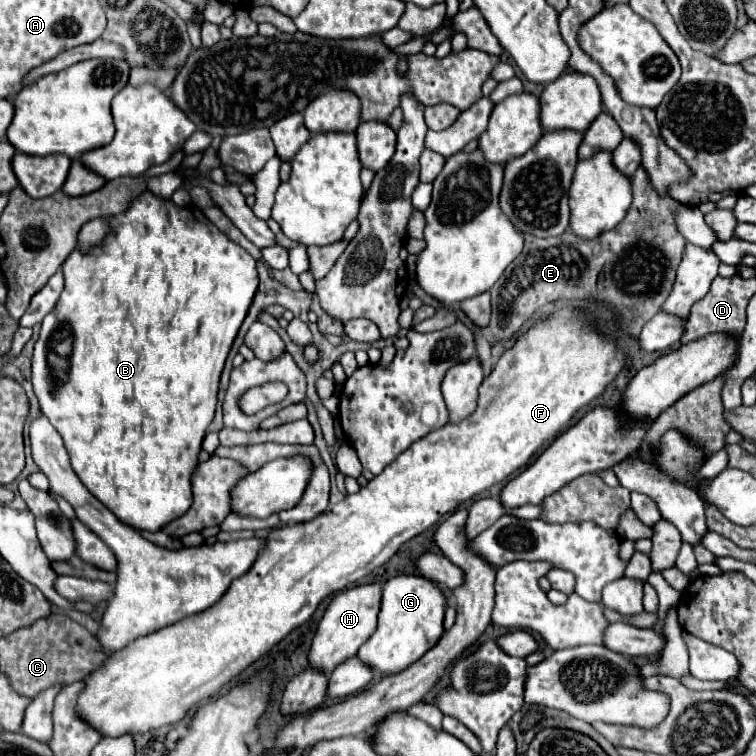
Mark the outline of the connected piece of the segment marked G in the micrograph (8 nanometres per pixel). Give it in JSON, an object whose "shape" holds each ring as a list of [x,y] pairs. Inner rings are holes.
{"shape":[[[420,575],[392,577],[382,591],[382,609],[378,615],[378,629],[360,647],[358,657],[378,673],[384,673],[384,675],[398,673],[400,669],[412,665],[430,647],[438,643],[438,639],[444,633],[444,627],[442,627],[444,609],[446,609],[446,597],[434,581]]]}

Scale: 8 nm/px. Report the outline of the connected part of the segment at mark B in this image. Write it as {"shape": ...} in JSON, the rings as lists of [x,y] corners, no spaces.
{"shape":[[[144,191],[130,211],[124,215],[110,217],[114,235],[108,235],[100,247],[92,247],[88,255],[72,251],[70,259],[64,263],[66,287],[54,307],[54,311],[44,319],[40,339],[34,345],[32,355],[32,385],[40,401],[42,413],[48,417],[52,427],[64,439],[64,447],[70,455],[70,465],[86,489],[104,503],[124,525],[136,531],[160,531],[170,521],[182,517],[192,505],[192,473],[198,465],[198,453],[202,449],[202,439],[208,425],[214,419],[216,393],[224,361],[232,347],[232,341],[248,313],[252,297],[258,289],[258,273],[254,257],[242,249],[238,243],[230,241],[220,229],[216,229],[196,207],[176,207],[172,201],[154,197]]]}

